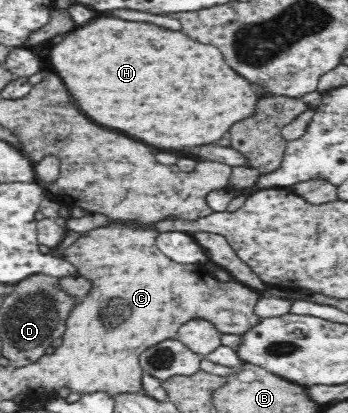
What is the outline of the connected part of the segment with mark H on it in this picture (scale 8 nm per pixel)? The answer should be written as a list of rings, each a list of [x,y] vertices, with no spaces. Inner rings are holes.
[[[111,17],[95,19],[69,33],[49,51],[49,65],[93,121],[161,149],[199,147],[221,139],[233,123],[251,117],[262,96],[249,80],[229,69],[217,47],[191,41],[181,31]]]

